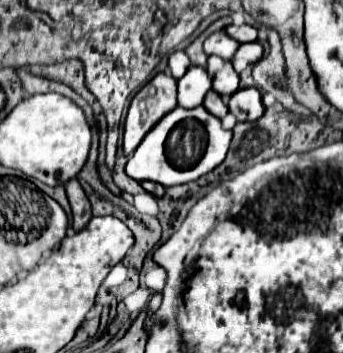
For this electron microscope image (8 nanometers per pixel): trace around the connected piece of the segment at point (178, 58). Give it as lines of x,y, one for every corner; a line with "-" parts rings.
173,52
171,56
169,56
169,74
175,78
175,80
179,80
185,72
187,72
187,68
191,66
191,62
189,62
189,56
185,54
185,52

